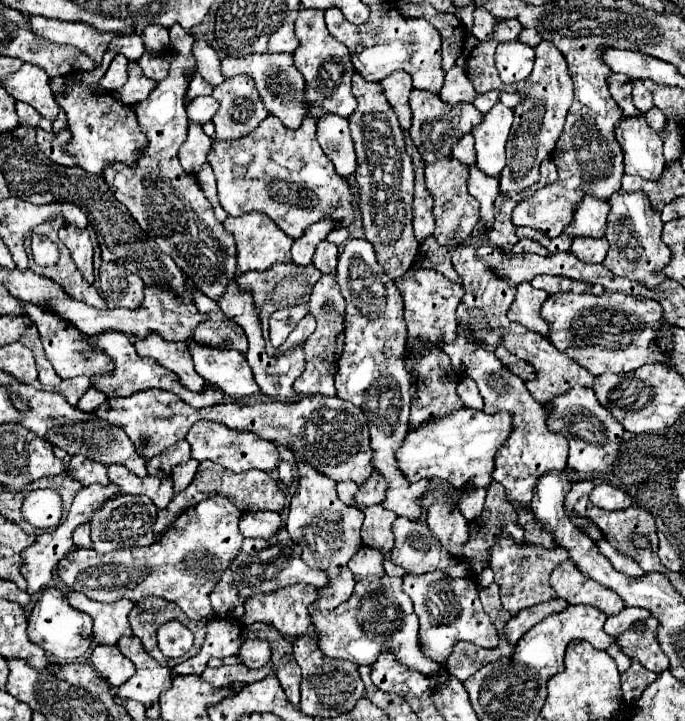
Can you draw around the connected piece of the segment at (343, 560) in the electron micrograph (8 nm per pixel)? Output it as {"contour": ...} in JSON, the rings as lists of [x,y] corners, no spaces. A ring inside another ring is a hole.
{"contour":[[[295,452],[295,462],[299,468],[299,488],[289,506],[287,530],[289,536],[303,548],[303,560],[307,564],[327,564],[327,574],[331,578],[331,584],[319,590],[321,598],[313,606],[333,610],[353,594],[355,580],[353,574],[349,572],[347,562],[359,552],[363,544],[359,532],[365,514],[357,508],[349,508],[347,504],[343,504],[337,498],[335,482],[317,472],[313,466],[305,464],[305,460],[297,460],[297,452]]]}

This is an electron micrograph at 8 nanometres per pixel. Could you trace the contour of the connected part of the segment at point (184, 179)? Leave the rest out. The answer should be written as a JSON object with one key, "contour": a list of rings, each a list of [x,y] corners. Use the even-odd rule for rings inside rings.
{"contour":[[[179,24],[169,30],[169,36],[171,46],[177,50],[177,56],[171,60],[169,76],[161,80],[157,88],[135,108],[141,130],[147,136],[147,146],[139,154],[135,166],[105,164],[103,180],[115,198],[147,232],[147,236],[153,238],[165,250],[165,254],[169,254],[181,266],[185,276],[195,282],[199,292],[211,300],[219,300],[227,284],[237,276],[235,240],[215,218],[213,206],[201,192],[197,178],[191,178],[181,168],[177,158],[177,150],[187,136],[183,96],[187,90],[185,72],[195,70],[195,58],[191,54],[195,38]]]}

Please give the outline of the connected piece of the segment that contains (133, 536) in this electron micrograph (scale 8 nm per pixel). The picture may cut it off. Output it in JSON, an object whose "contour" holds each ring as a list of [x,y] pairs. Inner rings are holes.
{"contour":[[[117,496],[109,500],[101,510],[95,512],[91,520],[91,540],[93,548],[99,554],[113,552],[117,548],[131,548],[131,546],[149,546],[153,544],[153,524],[157,518],[157,508],[147,496]]]}

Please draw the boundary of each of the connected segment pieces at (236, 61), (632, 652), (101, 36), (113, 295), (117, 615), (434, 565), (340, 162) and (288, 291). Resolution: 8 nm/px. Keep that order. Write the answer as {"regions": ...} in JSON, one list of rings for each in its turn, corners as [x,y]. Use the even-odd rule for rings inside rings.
{"regions":[[[[249,54],[243,58],[223,58],[221,60],[221,68],[223,68],[223,76],[231,78],[237,74],[249,74],[255,78],[257,82],[257,90],[265,102],[265,108],[271,116],[277,116],[285,128],[299,128],[301,120],[305,118],[305,114],[309,112],[309,106],[303,104],[303,88],[305,88],[305,80],[301,76],[301,72],[295,68],[293,64],[293,56],[291,54]]],[[[653,616],[641,620],[641,622],[645,624],[645,630],[631,626],[629,632],[625,632],[617,638],[617,644],[623,650],[623,654],[627,654],[629,658],[637,658],[641,666],[659,674],[669,668],[669,660],[667,660],[665,652],[659,648],[659,642],[655,638],[659,622]]],[[[29,16],[31,28],[43,40],[55,44],[71,44],[91,56],[97,64],[107,50],[107,44],[113,40],[113,32],[93,32],[89,24],[65,24],[63,20],[49,20],[41,16]]],[[[103,262],[99,268],[101,296],[107,308],[141,308],[143,304],[143,280],[139,276],[127,274],[123,266],[113,262]]],[[[71,592],[69,594],[69,602],[77,608],[87,612],[93,622],[93,634],[101,644],[117,644],[117,640],[121,636],[129,636],[131,634],[131,626],[129,626],[129,612],[135,606],[129,600],[119,600],[113,604],[101,604],[95,600],[89,600],[87,596],[83,596],[81,592]]],[[[395,518],[393,536],[395,536],[395,548],[389,554],[389,560],[397,566],[403,566],[409,574],[425,574],[425,572],[433,572],[433,570],[443,570],[445,574],[457,576],[457,578],[473,576],[465,562],[455,560],[449,552],[445,552],[445,548],[441,548],[441,542],[433,536],[433,532],[429,530],[429,526],[425,522]]],[[[337,114],[323,116],[317,122],[317,140],[341,178],[347,178],[355,172],[355,150],[349,134],[349,122],[345,118]]],[[[293,262],[289,264],[273,264],[273,268],[267,268],[265,272],[245,272],[241,276],[237,276],[237,284],[241,288],[249,288],[263,324],[263,332],[267,332],[267,322],[269,316],[275,310],[293,306],[293,304],[305,304],[309,302],[309,292],[313,290],[313,284],[321,278],[321,272],[317,272],[315,264],[309,266],[297,266]]]]}

